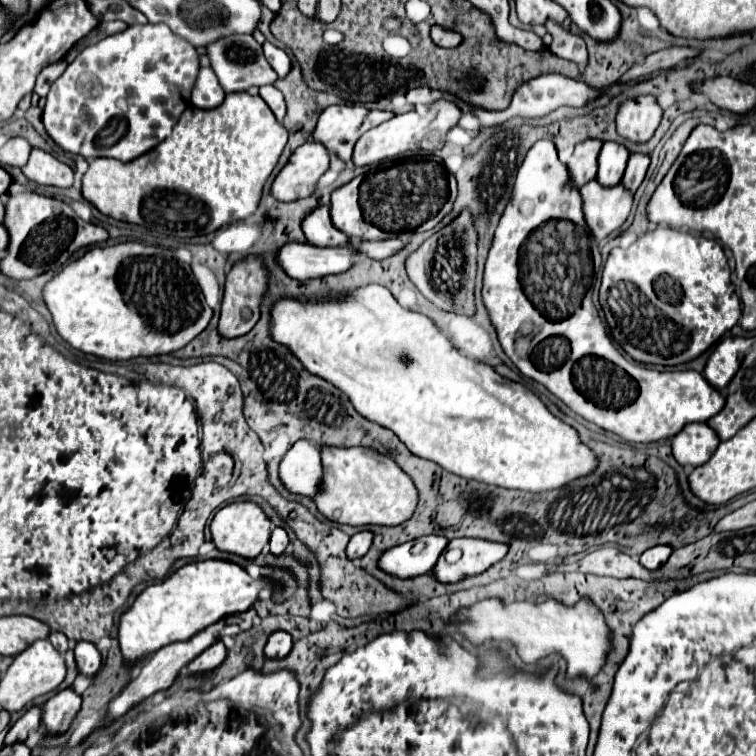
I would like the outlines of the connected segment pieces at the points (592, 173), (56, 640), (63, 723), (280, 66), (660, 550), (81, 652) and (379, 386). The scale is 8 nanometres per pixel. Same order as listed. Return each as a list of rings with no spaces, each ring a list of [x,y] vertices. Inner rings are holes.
[[[590,139],[590,141],[582,141],[576,145],[570,161],[568,161],[568,173],[570,173],[570,187],[580,189],[582,185],[586,185],[588,181],[592,181],[596,177],[596,169],[598,169],[598,151],[602,147],[602,141]]]
[[[52,631],[48,639],[50,639],[50,643],[52,643],[60,653],[66,653],[66,651],[68,651],[68,639],[66,639],[64,633],[60,633],[60,631]]]
[[[72,687],[62,689],[54,697],[50,697],[42,707],[42,723],[46,725],[48,733],[64,733],[80,711],[80,705],[82,697]]]
[[[264,41],[262,49],[264,49],[264,55],[266,55],[268,63],[278,73],[278,77],[284,77],[290,71],[290,59],[288,59],[288,55],[280,47],[272,45],[270,41]]]
[[[656,545],[656,547],[650,547],[648,551],[644,551],[644,553],[640,555],[640,563],[642,563],[646,569],[654,571],[654,569],[662,567],[662,565],[668,561],[670,555],[672,555],[672,547],[668,547],[668,545]]]
[[[78,641],[76,643],[76,649],[74,649],[74,655],[76,655],[76,665],[78,665],[78,671],[86,677],[94,677],[98,673],[98,669],[102,667],[102,655],[100,651],[96,649],[94,643],[86,643],[86,641]]]
[[[366,285],[366,287],[360,287],[358,291],[354,291],[352,295],[348,295],[344,301],[320,301],[316,305],[314,303],[300,303],[300,301],[294,301],[294,299],[282,299],[282,301],[278,301],[272,307],[272,323],[274,323],[272,325],[272,339],[278,341],[278,343],[282,343],[282,345],[286,345],[302,361],[302,365],[310,373],[320,375],[322,379],[330,381],[340,391],[344,391],[350,397],[352,405],[356,407],[356,411],[360,415],[364,415],[366,419],[370,419],[370,421],[374,421],[374,423],[378,423],[382,427],[392,429],[400,437],[400,441],[414,455],[430,459],[430,461],[438,463],[440,467],[444,467],[446,471],[450,471],[450,473],[454,473],[458,477],[476,479],[480,483],[498,485],[498,487],[504,487],[504,489],[518,489],[518,491],[530,491],[530,493],[546,493],[550,489],[562,489],[570,481],[574,481],[578,477],[588,477],[590,473],[594,473],[594,469],[598,469],[598,455],[580,439],[580,435],[578,435],[578,431],[574,427],[570,427],[562,419],[554,417],[534,391],[530,391],[528,387],[524,387],[518,381],[510,381],[510,379],[498,375],[486,363],[476,363],[476,361],[460,355],[452,347],[452,343],[442,333],[438,333],[436,325],[426,315],[414,313],[414,311],[408,311],[408,309],[400,307],[398,301],[394,299],[394,295],[386,287],[382,287],[382,285]]]

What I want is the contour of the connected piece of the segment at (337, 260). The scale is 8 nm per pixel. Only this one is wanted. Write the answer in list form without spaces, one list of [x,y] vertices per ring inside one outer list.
[[[288,243],[278,253],[278,261],[284,271],[298,281],[344,273],[356,263],[356,259],[358,253],[350,253],[346,247],[322,249],[310,243]]]

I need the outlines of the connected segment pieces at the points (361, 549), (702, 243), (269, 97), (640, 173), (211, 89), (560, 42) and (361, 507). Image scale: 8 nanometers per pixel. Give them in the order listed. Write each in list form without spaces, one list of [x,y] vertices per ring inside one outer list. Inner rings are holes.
[[[358,531],[356,535],[352,535],[350,543],[348,543],[348,549],[346,549],[348,557],[350,559],[360,559],[362,555],[366,555],[370,545],[372,545],[372,539],[374,539],[372,531]]]
[[[658,227],[644,233],[636,243],[622,249],[612,249],[602,273],[602,287],[618,287],[620,281],[632,283],[640,295],[648,301],[620,301],[618,297],[608,297],[602,301],[602,309],[612,333],[612,339],[638,363],[674,367],[688,363],[702,355],[710,345],[714,345],[726,331],[730,331],[740,319],[740,299],[736,295],[734,283],[730,281],[730,267],[724,249],[702,235],[690,235],[670,227]]]
[[[264,85],[264,87],[260,89],[260,97],[268,103],[268,107],[270,107],[272,113],[276,115],[276,119],[282,121],[284,115],[286,115],[286,103],[284,103],[282,93],[280,93],[274,85]]]
[[[640,153],[630,155],[626,173],[622,177],[622,185],[626,185],[626,189],[630,189],[630,193],[636,193],[636,189],[640,187],[648,165],[650,165],[650,157],[648,155],[640,155]]]
[[[200,67],[198,81],[192,89],[192,105],[200,109],[212,109],[218,107],[224,101],[224,89],[218,85],[218,79],[210,67]]]
[[[548,21],[546,23],[546,29],[552,33],[552,43],[550,43],[550,51],[552,53],[556,53],[562,59],[574,61],[578,67],[586,67],[588,51],[586,51],[586,43],[584,43],[582,37],[564,31],[554,21]]]
[[[320,447],[322,457],[322,489],[314,503],[318,511],[346,525],[400,525],[418,503],[418,491],[402,467],[376,449],[366,447]]]

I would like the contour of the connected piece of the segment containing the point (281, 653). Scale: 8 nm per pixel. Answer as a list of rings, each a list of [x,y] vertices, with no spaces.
[[[274,631],[266,643],[266,657],[286,657],[292,649],[292,637],[286,631]]]

